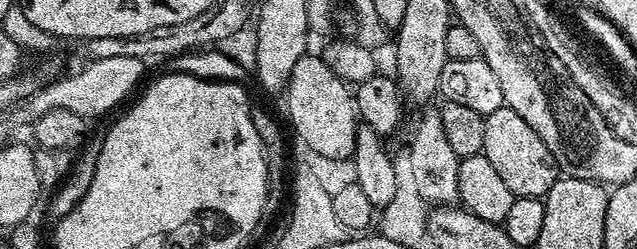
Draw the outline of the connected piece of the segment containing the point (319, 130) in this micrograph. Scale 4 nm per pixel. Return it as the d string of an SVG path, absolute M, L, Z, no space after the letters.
M322 55L302 56L293 66L287 79L287 116L300 136L302 147L327 158L349 160L355 154L355 139L360 126L359 114L355 110L355 97L349 84L343 81L323 61Z

